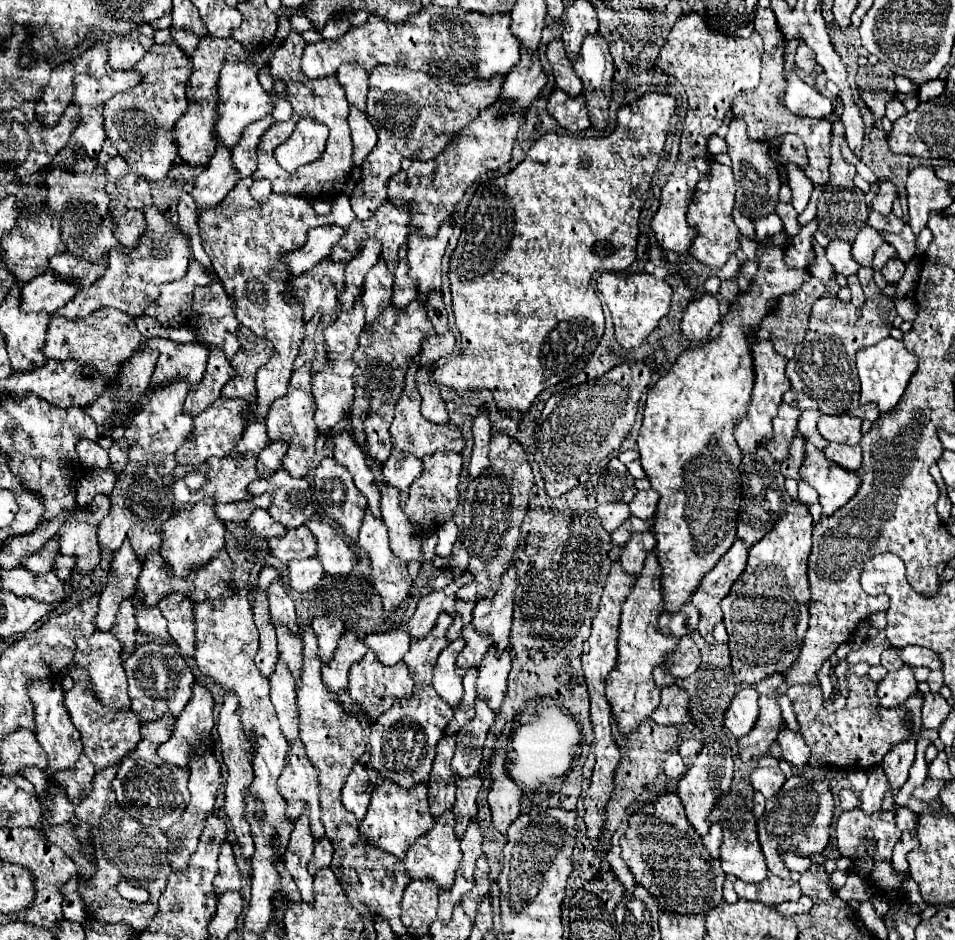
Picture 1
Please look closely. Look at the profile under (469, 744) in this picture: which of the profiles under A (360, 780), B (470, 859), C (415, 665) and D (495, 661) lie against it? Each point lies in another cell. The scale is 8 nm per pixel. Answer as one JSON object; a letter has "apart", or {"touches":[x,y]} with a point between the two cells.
{"A":"apart","B":"apart","C":"apart","D":{"touches":[487,703]}}

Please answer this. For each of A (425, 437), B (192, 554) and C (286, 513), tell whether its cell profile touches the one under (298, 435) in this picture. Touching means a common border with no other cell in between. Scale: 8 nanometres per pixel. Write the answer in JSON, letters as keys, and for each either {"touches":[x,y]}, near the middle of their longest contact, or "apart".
{"A":"apart","B":"apart","C":{"touches":[293,475]}}

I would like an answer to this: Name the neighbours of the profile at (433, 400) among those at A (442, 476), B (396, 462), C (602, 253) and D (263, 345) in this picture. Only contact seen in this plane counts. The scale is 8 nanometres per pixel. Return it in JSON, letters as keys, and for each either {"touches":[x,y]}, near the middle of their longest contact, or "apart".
{"A":"apart","B":"apart","C":{"touches":[433,380]},"D":"apart"}

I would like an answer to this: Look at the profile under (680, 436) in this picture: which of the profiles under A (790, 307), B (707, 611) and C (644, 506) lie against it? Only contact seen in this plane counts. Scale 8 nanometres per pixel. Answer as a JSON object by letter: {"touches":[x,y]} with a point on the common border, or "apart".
{"A":{"touches":[775,308]},"B":{"touches":[712,567]},"C":{"touches":[658,501]}}

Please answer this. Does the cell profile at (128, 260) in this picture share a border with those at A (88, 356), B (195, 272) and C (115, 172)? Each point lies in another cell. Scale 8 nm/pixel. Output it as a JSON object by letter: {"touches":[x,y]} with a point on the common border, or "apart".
{"A":{"touches":[94,311]},"B":{"touches":[167,282]},"C":{"touches":[141,232]}}

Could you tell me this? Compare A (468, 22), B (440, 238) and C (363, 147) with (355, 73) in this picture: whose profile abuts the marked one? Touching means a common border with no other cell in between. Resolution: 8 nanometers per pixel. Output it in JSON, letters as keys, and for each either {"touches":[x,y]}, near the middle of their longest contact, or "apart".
{"A":{"touches":[353,63]},"B":"apart","C":{"touches":[357,107]}}

